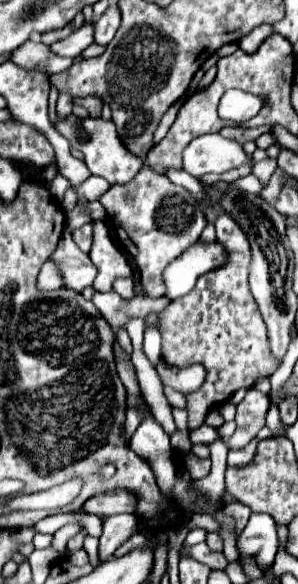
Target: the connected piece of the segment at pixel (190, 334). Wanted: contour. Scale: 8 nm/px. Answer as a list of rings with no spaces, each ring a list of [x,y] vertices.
[[[220,214],[216,218],[216,240],[222,242],[228,250],[228,262],[222,268],[216,268],[198,278],[196,286],[182,298],[172,300],[162,312],[158,312],[156,328],[162,334],[162,360],[168,366],[188,368],[192,364],[202,364],[206,370],[204,384],[186,396],[186,410],[188,410],[188,430],[194,430],[204,424],[208,410],[216,404],[228,400],[238,388],[250,388],[262,376],[272,376],[278,368],[278,362],[272,358],[268,350],[268,334],[266,326],[260,318],[256,300],[248,288],[248,238],[238,222],[232,220],[230,214]]]

